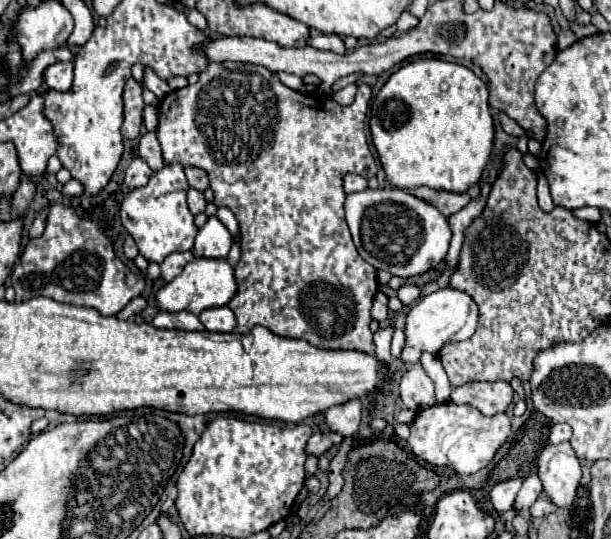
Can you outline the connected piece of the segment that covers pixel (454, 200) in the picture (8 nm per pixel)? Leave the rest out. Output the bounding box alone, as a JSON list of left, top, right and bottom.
[410,187,470,217]

